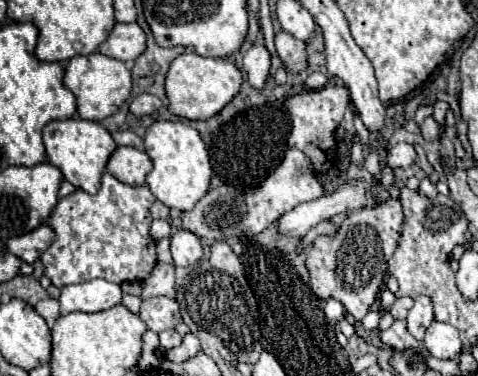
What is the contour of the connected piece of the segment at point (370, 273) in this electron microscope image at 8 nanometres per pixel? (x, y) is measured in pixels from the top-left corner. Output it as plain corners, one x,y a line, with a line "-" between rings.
385,198
377,206
365,206
351,212
339,230
331,236
319,236
307,252
309,286
317,298
335,298
343,302
345,310
363,320
365,314
379,300
379,292
385,286
387,262
393,256
403,226
403,206
399,198

